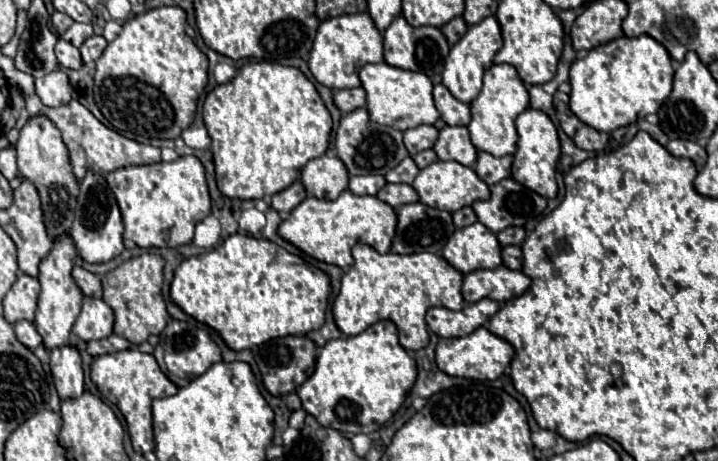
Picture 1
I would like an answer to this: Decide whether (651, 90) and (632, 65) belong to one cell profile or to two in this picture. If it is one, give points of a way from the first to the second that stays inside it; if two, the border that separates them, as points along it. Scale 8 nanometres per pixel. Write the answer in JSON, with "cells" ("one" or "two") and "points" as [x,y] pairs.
{"cells":"one","points":[[635,91],[636,78]]}

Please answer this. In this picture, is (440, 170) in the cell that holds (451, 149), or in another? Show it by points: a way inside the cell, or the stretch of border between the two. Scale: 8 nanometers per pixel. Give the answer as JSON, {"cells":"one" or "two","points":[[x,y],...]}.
{"cells":"two","points":[[438,160],[458,161],[459,163],[461,163],[461,165],[472,166]]}

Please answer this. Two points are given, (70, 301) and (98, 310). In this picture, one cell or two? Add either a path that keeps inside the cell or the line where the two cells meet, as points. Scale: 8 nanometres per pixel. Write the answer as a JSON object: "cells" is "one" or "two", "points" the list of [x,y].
{"cells":"two","points":[[73,337],[73,325],[75,324],[75,321],[77,320],[79,313],[81,313],[84,296]]}

